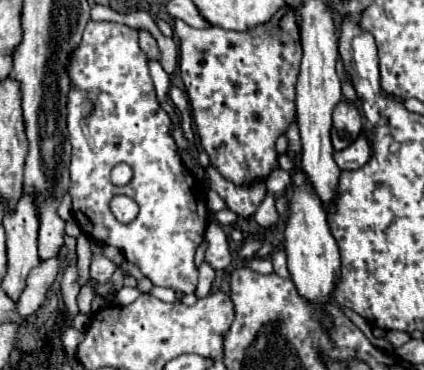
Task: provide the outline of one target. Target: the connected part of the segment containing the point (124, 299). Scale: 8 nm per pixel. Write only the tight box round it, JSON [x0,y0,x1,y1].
[115,286,140,305]

